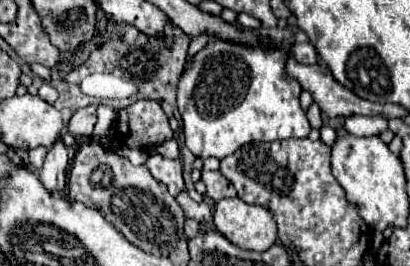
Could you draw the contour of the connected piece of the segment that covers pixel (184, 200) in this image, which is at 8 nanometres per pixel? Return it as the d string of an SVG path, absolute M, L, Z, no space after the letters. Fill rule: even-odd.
M181 191L179 195L177 195L177 203L181 205L181 209L185 211L185 217L191 217L191 219L195 219L195 221L199 221L199 223L207 223L207 221L211 221L213 219L213 215L211 215L211 207L207 205L207 203L195 203L189 195L187 195L187 191Z

